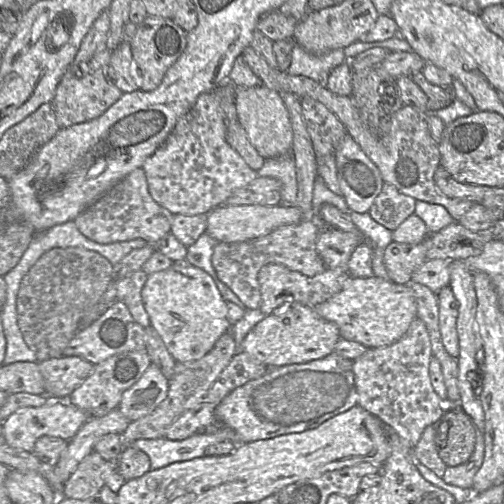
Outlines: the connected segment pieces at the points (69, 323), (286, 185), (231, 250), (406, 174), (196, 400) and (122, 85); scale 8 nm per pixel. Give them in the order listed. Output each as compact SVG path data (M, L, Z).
M78 247L53 248L29 269L17 294L17 321L38 362L63 357L64 349L80 330L83 314L102 301L102 295L114 282L113 269L99 253Z
M289 155L265 159L263 166L257 170L259 177L268 177L281 184L280 203L282 206L293 206L296 199L297 177L294 162Z
M302 219L297 224L280 226L259 238L218 243L214 247L211 262L217 278L239 298L241 307L246 310L258 309L261 302L258 273L264 265L280 264L307 277L323 273L327 269L316 250L319 231L311 221Z
M251 47L245 48L241 56L265 87L279 94L291 93L299 99L311 98L324 104L343 124L346 133L356 141L366 156L377 166L383 181L396 187L402 194L411 196L416 201L445 207L455 222L473 206L473 201L445 196L435 184L434 174L440 166L440 152L438 142L431 137L428 130L427 118L430 114L410 106L403 106L393 115L389 132L383 137L376 137L364 125L350 96L333 94L324 86L324 83L315 82L307 77L291 76L286 72L273 70Z
M228 330L202 358L189 362L176 362L173 375L169 379L169 388L165 399L150 414L136 421L132 421L127 429L120 435L124 448L138 439L165 437L167 428L180 415L196 407L203 400L212 384L239 350L232 334Z
M121 42L114 50L111 50L108 66L108 75L113 83L123 92L130 93L139 90L137 68L131 53L130 43Z

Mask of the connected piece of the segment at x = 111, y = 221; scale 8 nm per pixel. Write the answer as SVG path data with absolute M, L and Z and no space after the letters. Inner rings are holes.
M138 168L88 206L73 222L85 237L99 244L143 239L156 245L170 234L173 216L152 199L145 173Z

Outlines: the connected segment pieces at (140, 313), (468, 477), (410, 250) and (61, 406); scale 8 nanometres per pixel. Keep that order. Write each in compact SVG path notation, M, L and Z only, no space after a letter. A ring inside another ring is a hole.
M140 269L115 282L116 301L124 303L133 319L143 328L150 325L149 315L144 308L141 297L147 278L148 275Z
M476 428L475 447L470 458L463 464L457 466L447 466L443 476L443 481L448 484L458 486L471 491L473 479L484 459L484 437L482 431Z
M428 237L418 244L392 241L383 250L388 279L398 285L409 283L413 272L428 261L426 254L430 246Z
M51 401L41 407L23 408L11 414L1 422L1 438L12 448L33 453L36 441L43 436L70 441L89 418L89 414L67 401Z

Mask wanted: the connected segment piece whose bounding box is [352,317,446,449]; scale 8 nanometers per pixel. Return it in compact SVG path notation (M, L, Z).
M416 317L404 336L392 345L370 348L352 361L357 405L376 416L411 447L417 444L424 429L439 421L446 411L445 403L434 391L429 375L433 357L425 323Z

